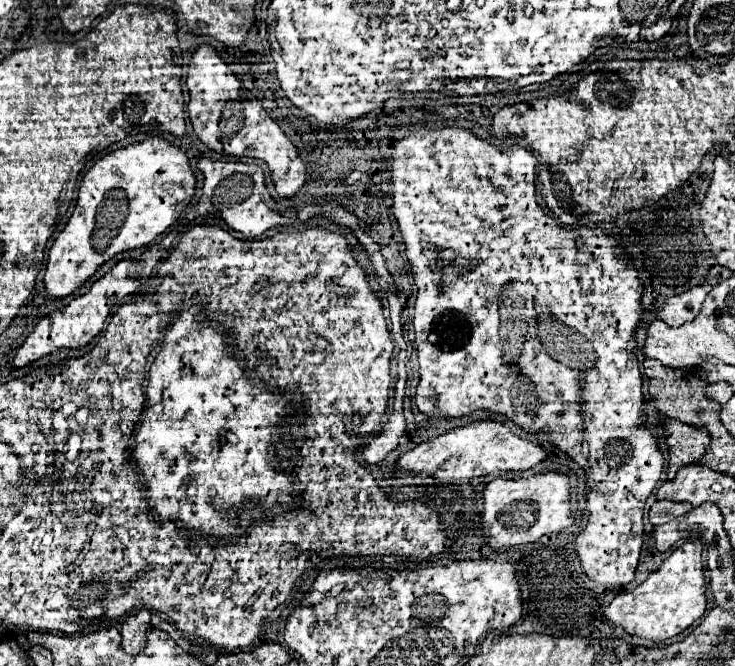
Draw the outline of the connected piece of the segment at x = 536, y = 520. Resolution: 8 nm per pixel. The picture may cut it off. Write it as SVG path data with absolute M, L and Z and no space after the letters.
M537 473L527 479L495 479L483 491L483 537L491 549L535 543L543 535L573 525L569 509L569 479L561 473Z

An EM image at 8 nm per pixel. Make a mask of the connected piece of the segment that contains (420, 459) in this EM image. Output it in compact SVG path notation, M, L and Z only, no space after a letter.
M481 421L453 429L433 441L419 443L415 449L401 455L401 459L397 461L397 469L417 475L429 475L441 485L459 485L473 477L487 477L503 471L527 471L543 459L545 451L537 443L513 435L503 423Z

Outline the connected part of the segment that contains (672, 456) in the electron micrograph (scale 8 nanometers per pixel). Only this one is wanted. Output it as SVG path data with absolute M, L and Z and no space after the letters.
M661 419L659 425L665 429L665 439L669 447L667 477L673 479L681 467L695 463L699 457L705 455L709 447L709 433L701 427L697 429L677 419Z

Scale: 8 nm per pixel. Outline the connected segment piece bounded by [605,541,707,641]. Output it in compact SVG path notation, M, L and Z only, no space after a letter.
M685 541L637 589L617 595L607 607L605 617L611 623L623 627L629 635L637 635L651 641L665 641L681 635L707 609L705 597L707 581L703 575L701 555L703 555L701 541Z

